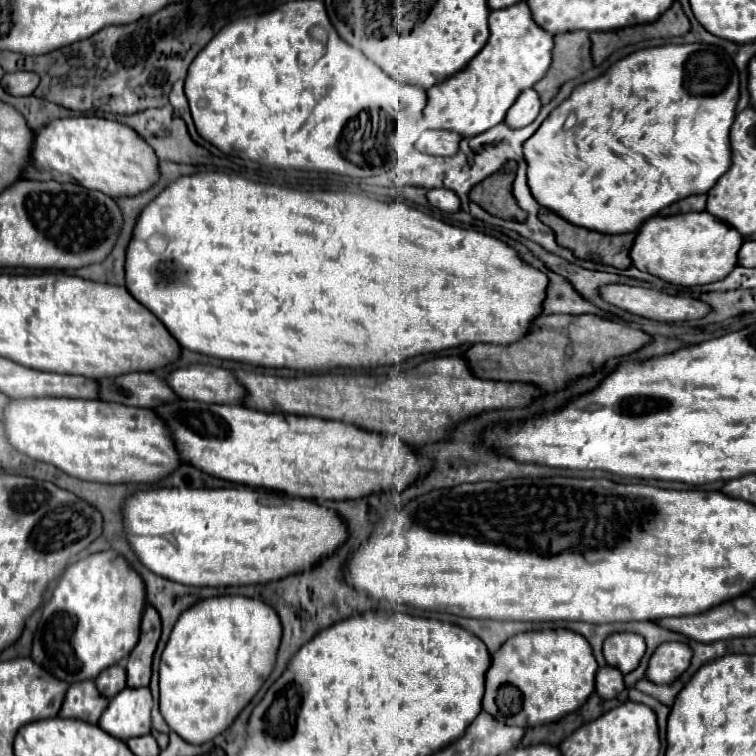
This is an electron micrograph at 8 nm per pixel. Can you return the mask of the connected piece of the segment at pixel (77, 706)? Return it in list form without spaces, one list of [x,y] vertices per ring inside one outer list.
[[[92,680],[76,682],[68,688],[62,710],[58,716],[62,718],[78,718],[90,724],[96,724],[100,714],[104,712],[108,700],[96,690]]]

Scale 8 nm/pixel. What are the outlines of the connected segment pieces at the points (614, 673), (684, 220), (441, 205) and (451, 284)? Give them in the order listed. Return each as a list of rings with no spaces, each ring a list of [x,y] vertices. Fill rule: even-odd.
[[[604,666],[596,672],[596,694],[600,698],[614,698],[618,692],[624,690],[624,680],[622,680],[622,672],[618,672],[618,668],[614,666]]]
[[[688,212],[676,216],[652,216],[642,224],[632,246],[632,262],[638,270],[650,272],[664,282],[678,286],[710,284],[726,278],[738,264],[742,234],[708,212]]]
[[[434,188],[434,190],[428,190],[428,202],[430,206],[442,210],[442,212],[458,212],[460,208],[460,200],[454,192],[446,190],[446,188]]]
[[[196,172],[192,176],[178,176],[150,204],[142,208],[136,218],[132,238],[126,246],[124,274],[128,292],[168,328],[182,348],[222,360],[246,362],[252,366],[294,368],[304,372],[332,370],[338,366],[366,368],[374,364],[400,364],[416,354],[448,350],[474,342],[512,344],[526,334],[532,320],[540,314],[548,286],[548,276],[522,262],[516,250],[504,242],[476,230],[450,226],[406,206],[404,202],[380,202],[352,192],[304,192],[276,184],[260,184],[222,172]],[[154,234],[160,234],[166,240],[166,250],[162,254],[156,254],[148,248],[148,240]]]

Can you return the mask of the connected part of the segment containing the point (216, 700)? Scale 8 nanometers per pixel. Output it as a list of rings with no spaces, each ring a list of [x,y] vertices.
[[[246,596],[208,598],[182,612],[160,660],[160,714],[170,730],[190,744],[204,744],[224,732],[272,672],[280,636],[282,626],[274,608]]]

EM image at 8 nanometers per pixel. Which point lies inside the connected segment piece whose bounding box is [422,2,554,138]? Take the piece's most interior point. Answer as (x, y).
(517, 54)

